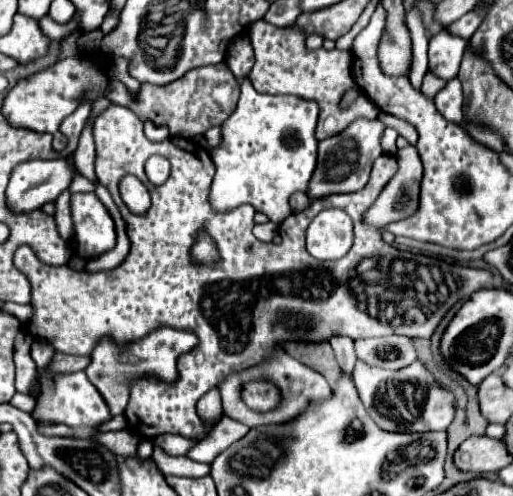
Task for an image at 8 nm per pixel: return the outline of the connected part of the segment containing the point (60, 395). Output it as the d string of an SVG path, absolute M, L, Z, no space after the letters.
M34 340L32 344L32 358L38 366L38 372L42 376L42 392L36 398L36 408L32 412L32 418L36 422L50 422L50 424L66 424L70 428L88 426L94 428L106 420L110 420L110 412L106 410L106 402L98 396L98 390L94 384L86 378L84 372L76 374L46 374L46 368L54 356L54 346L46 340Z

